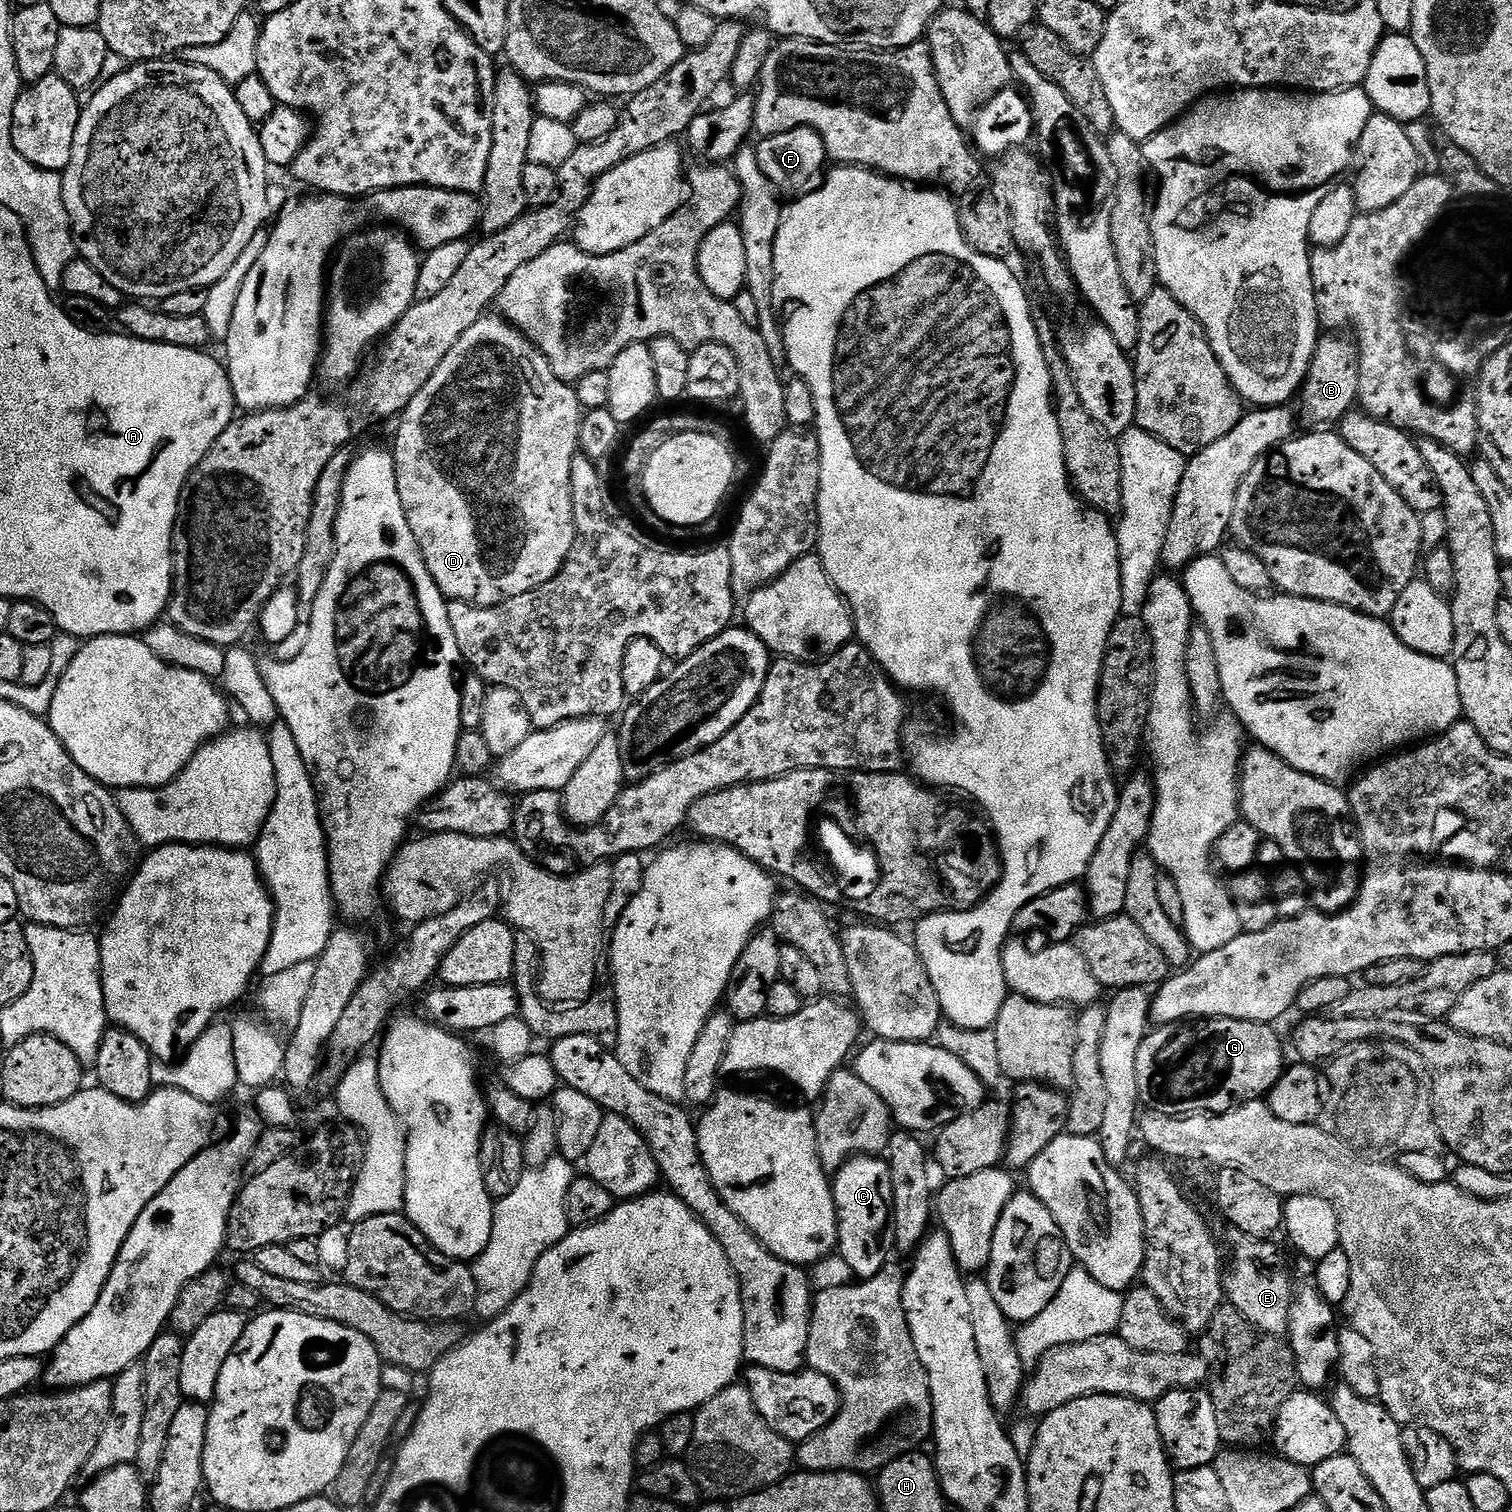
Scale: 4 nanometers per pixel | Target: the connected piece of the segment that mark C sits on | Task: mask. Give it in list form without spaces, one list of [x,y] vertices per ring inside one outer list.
[[[853,1156],[835,1169],[831,1186],[838,1222],[838,1254],[846,1260],[857,1281],[874,1278],[874,1274],[889,1267],[888,1255],[893,1255],[894,1252],[894,1194],[890,1186],[887,1159],[880,1156]]]

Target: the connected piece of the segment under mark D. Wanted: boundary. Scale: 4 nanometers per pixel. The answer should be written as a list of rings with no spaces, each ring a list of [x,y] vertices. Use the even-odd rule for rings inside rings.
[[[486,314],[481,320],[474,322],[474,326],[470,326],[470,330],[466,330],[466,334],[462,334],[462,338],[454,342],[454,350],[450,350],[446,358],[442,358],[442,366],[438,366],[438,370],[430,374],[430,382],[426,382],[426,386],[422,386],[422,390],[414,394],[410,406],[406,406],[400,413],[400,425],[396,428],[396,448],[391,449],[392,456],[396,459],[398,498],[402,502],[402,510],[406,510],[406,522],[410,522],[410,530],[414,530],[414,538],[424,555],[426,570],[430,570],[430,578],[434,578],[438,590],[448,600],[461,600],[475,604],[478,608],[489,608],[510,598],[518,598],[518,594],[526,594],[542,587],[564,569],[564,563],[568,561],[568,555],[576,541],[570,462],[574,462],[580,447],[578,430],[581,415],[582,409],[575,387],[569,381],[560,380],[542,353],[499,314]]]

